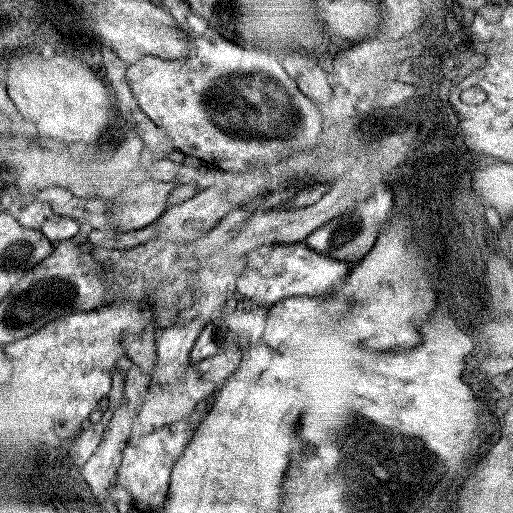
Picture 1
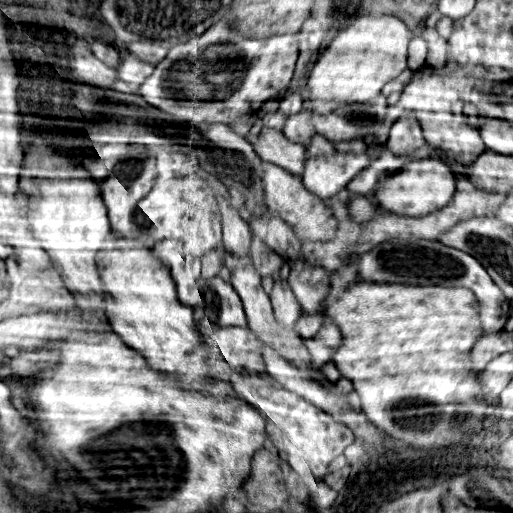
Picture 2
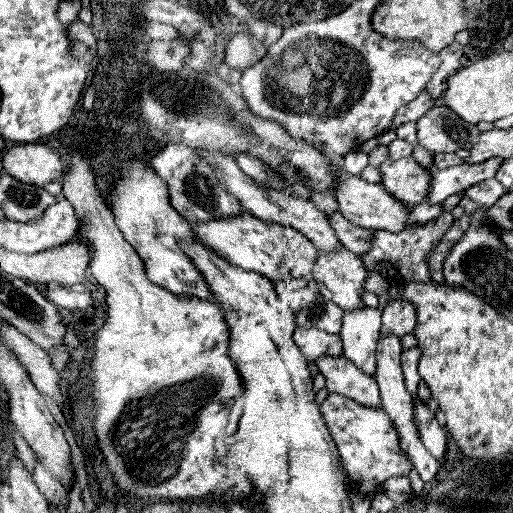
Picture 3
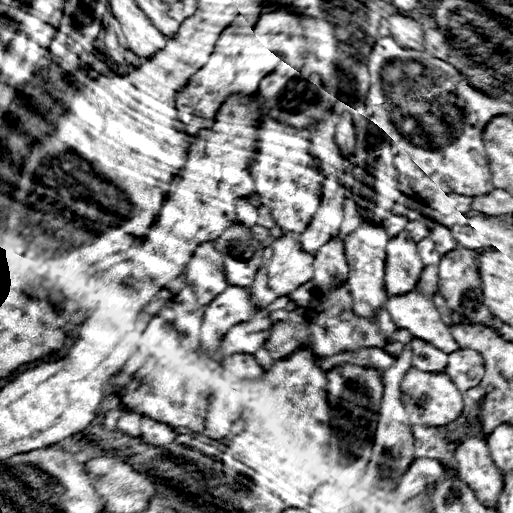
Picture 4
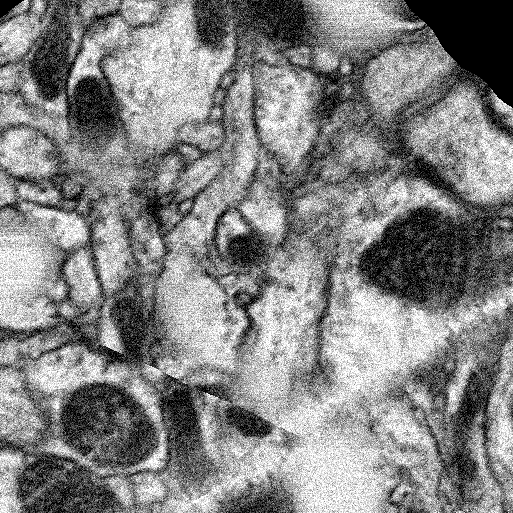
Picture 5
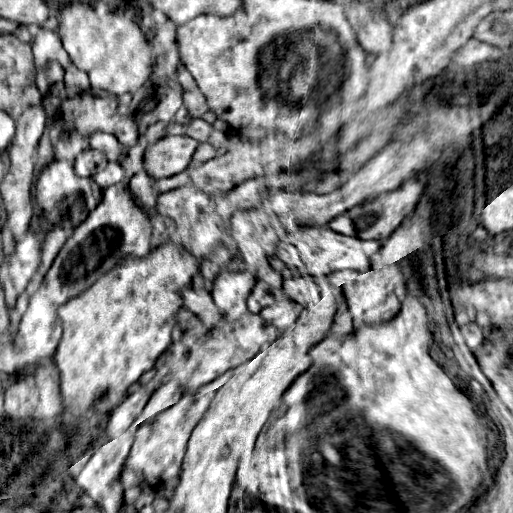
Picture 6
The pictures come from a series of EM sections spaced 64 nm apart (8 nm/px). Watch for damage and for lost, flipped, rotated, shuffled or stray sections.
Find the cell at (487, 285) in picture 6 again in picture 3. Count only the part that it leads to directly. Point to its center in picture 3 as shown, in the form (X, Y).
(62, 266)

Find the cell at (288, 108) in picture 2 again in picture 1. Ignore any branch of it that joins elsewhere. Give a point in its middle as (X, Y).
(148, 158)

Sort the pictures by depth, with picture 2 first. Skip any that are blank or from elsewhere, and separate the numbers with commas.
2, 5, 4, 3, 1, 6

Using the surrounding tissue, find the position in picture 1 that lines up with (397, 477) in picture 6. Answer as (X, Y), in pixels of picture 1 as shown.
(417, 476)

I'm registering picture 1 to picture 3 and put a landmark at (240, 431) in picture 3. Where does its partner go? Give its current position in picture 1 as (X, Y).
(278, 475)

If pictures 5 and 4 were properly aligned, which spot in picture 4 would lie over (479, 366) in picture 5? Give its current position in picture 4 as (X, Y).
(58, 58)

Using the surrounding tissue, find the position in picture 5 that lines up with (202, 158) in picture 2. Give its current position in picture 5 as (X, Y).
(146, 342)

